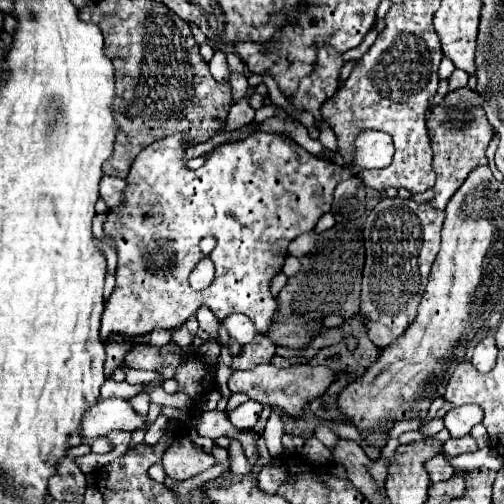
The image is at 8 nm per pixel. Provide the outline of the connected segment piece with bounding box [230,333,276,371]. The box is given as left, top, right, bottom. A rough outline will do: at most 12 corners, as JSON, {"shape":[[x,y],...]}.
{"shape":[[256,333],[242,353],[232,355],[232,371],[270,363],[276,345]]}

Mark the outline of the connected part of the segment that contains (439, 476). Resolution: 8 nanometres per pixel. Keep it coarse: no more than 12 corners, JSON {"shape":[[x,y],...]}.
{"shape":[[442,455],[428,459],[424,469],[432,483],[446,481],[454,473]]}

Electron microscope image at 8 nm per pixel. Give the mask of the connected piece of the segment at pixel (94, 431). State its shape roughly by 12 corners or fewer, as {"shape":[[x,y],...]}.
{"shape":[[100,399],[82,417],[84,441],[136,431],[146,417],[126,399]]}

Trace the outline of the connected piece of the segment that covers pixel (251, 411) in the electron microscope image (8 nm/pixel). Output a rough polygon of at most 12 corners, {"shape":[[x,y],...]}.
{"shape":[[246,401],[228,419],[238,429],[252,429],[262,405]]}

